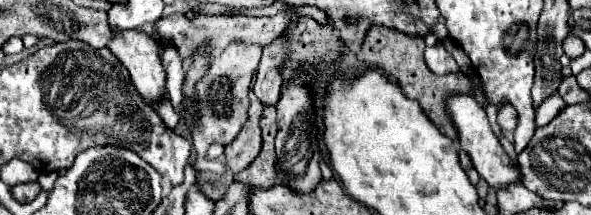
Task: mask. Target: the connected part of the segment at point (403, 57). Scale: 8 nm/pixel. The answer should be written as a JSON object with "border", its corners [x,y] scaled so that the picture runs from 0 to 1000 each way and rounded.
{"border":[[[626,121],[619,149],[619,177],[613,186],[613,223],[606,242],[606,279],[616,288],[626,316],[643,316],[653,344],[667,353],[677,381],[677,409],[684,447],[701,456],[711,474],[714,512],[724,530],[724,549],[755,614],[758,642],[775,660],[775,605],[768,605],[768,567],[761,567],[761,530],[755,530],[755,465],[768,437],[788,437],[802,447],[799,372],[775,335],[775,344],[751,344],[741,353],[724,326],[717,288],[717,186],[714,177],[694,177],[690,158],[680,158],[677,140],[660,140],[653,121]]]}

